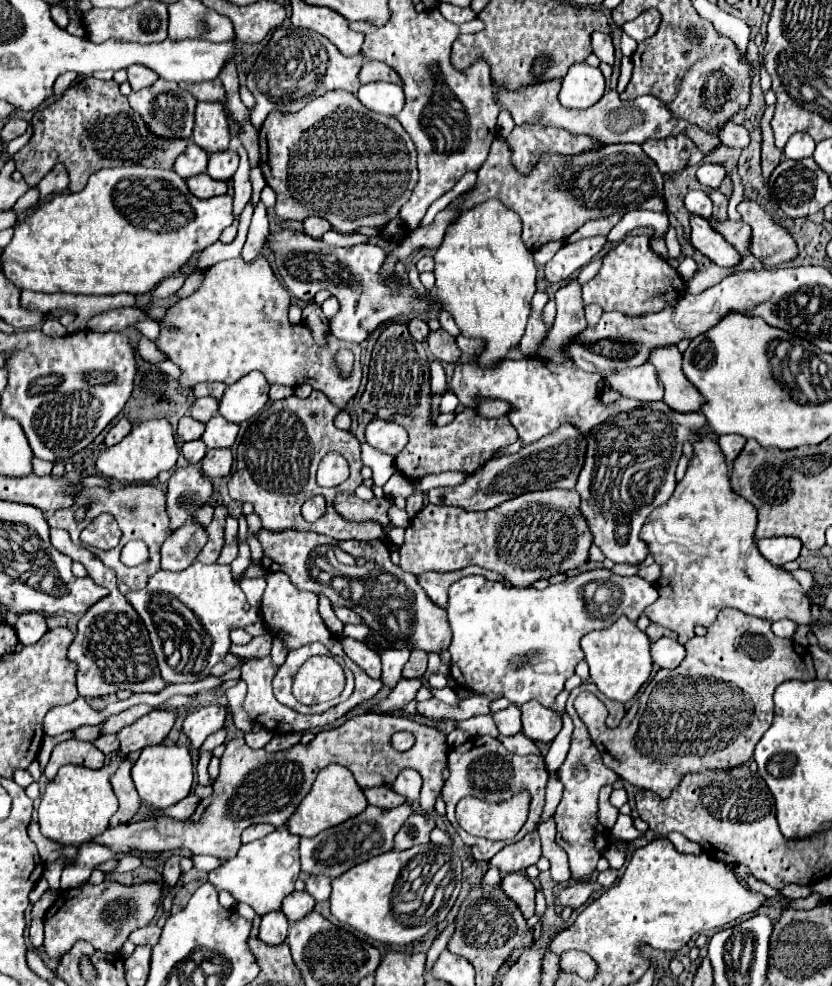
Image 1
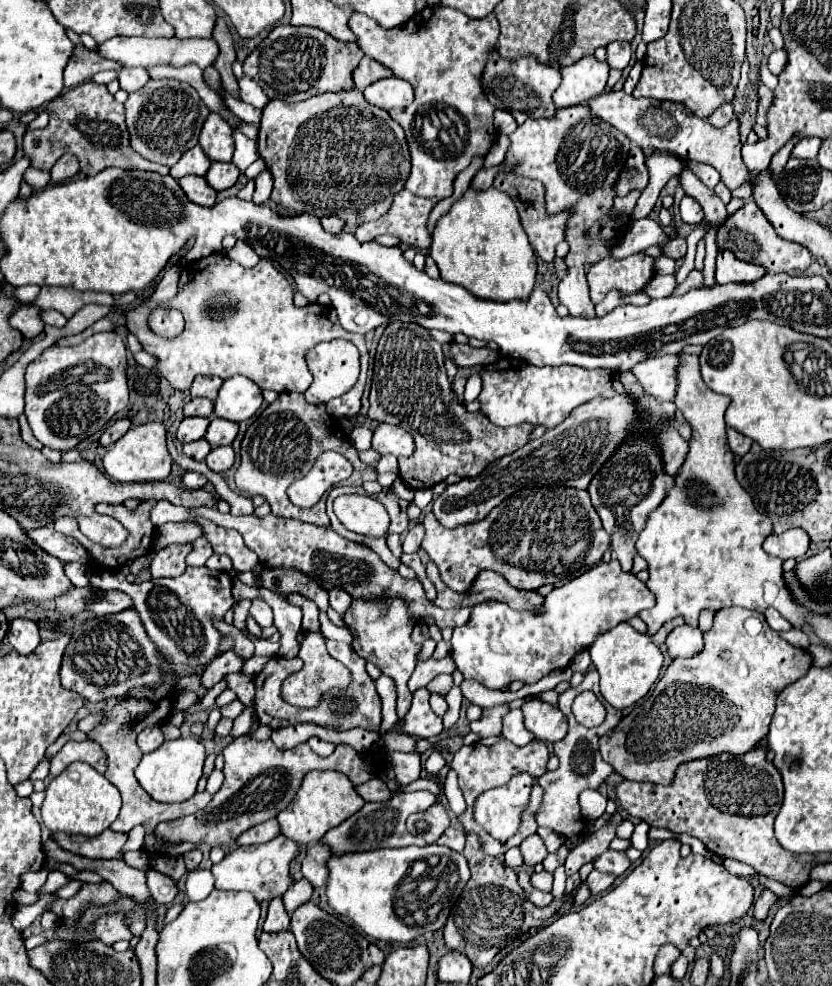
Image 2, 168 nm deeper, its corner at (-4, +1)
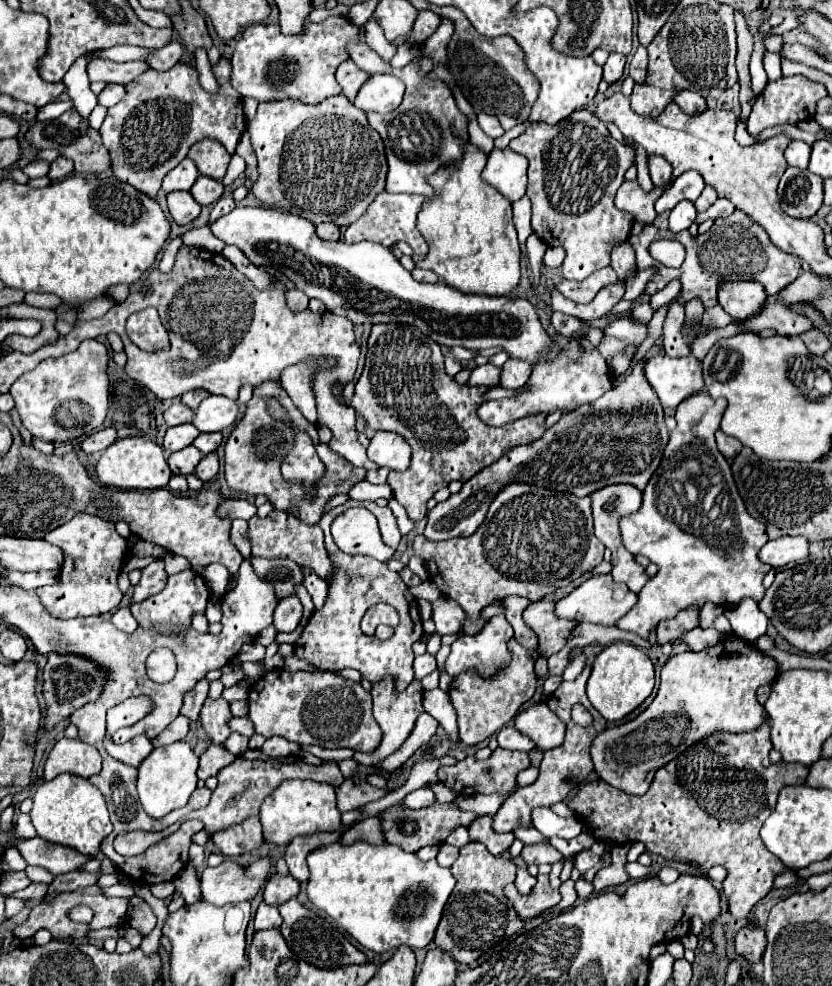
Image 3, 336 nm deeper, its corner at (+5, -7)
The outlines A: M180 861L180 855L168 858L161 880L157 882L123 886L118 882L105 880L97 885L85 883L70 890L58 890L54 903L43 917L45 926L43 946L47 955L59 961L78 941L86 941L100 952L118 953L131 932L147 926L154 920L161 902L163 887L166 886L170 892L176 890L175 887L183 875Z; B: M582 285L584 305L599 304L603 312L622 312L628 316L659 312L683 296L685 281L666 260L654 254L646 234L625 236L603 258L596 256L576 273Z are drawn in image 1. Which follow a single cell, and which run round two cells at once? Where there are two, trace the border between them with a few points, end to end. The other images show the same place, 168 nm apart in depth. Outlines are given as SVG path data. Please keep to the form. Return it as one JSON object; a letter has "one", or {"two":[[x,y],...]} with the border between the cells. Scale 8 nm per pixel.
{"A":"one","B":{"two":[[603,258],[597,272],[582,285]]}}

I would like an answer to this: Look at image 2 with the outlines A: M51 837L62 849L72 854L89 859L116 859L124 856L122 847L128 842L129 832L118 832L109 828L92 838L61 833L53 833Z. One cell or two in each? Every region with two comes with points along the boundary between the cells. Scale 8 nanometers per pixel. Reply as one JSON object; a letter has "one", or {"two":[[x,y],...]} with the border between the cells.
{"A":"one"}

